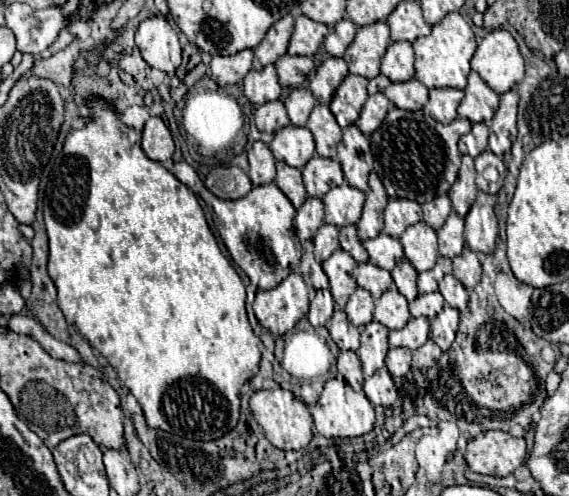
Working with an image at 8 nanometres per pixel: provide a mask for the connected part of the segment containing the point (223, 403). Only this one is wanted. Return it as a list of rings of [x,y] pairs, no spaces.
[[[94,100],[90,104],[92,118],[86,124],[86,128],[70,132],[64,150],[58,156],[50,182],[46,186],[44,194],[44,222],[48,230],[48,240],[50,240],[50,252],[48,252],[48,274],[54,280],[58,288],[58,306],[64,312],[64,318],[72,326],[78,328],[78,332],[92,344],[96,352],[100,352],[108,364],[112,364],[118,372],[118,378],[124,382],[124,386],[136,396],[136,400],[142,406],[146,424],[154,430],[162,430],[168,434],[176,434],[180,438],[188,440],[216,440],[228,434],[240,418],[240,388],[258,374],[258,364],[260,364],[261,354],[264,345],[260,338],[256,336],[254,330],[250,328],[248,318],[246,318],[246,290],[244,282],[234,270],[234,266],[226,260],[226,256],[220,252],[204,212],[198,204],[198,198],[192,190],[188,190],[174,174],[170,174],[160,162],[154,162],[146,158],[144,150],[140,148],[140,132],[128,128],[126,124],[120,122],[116,116],[114,108],[104,102],[104,100]]]

